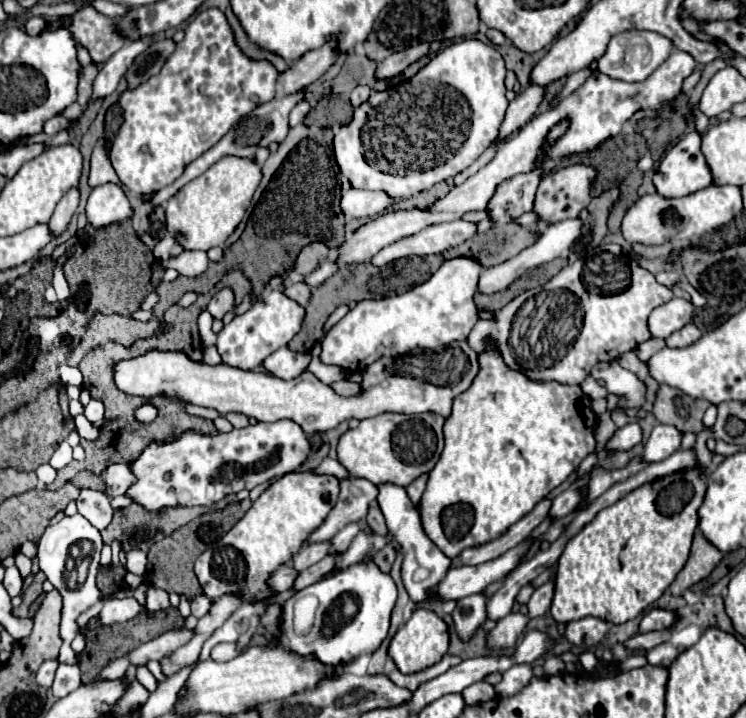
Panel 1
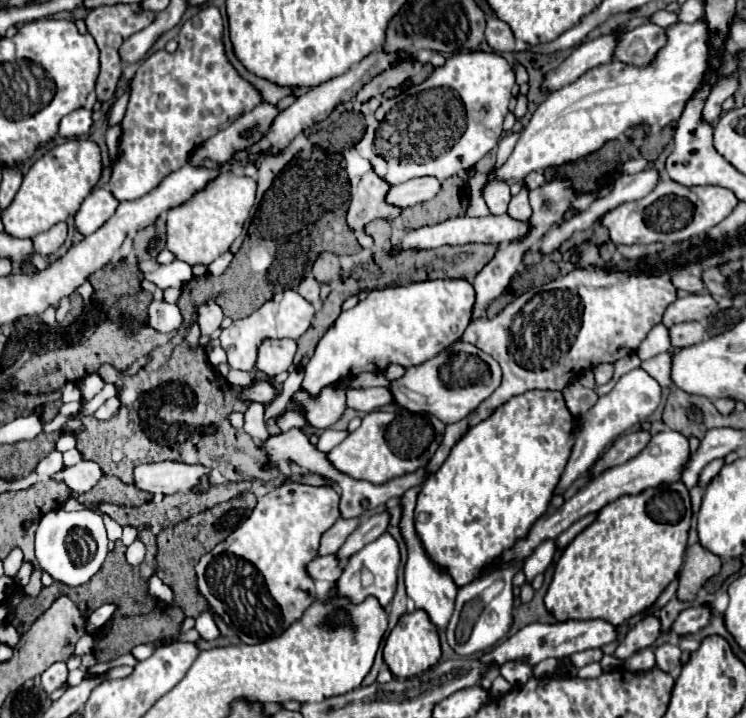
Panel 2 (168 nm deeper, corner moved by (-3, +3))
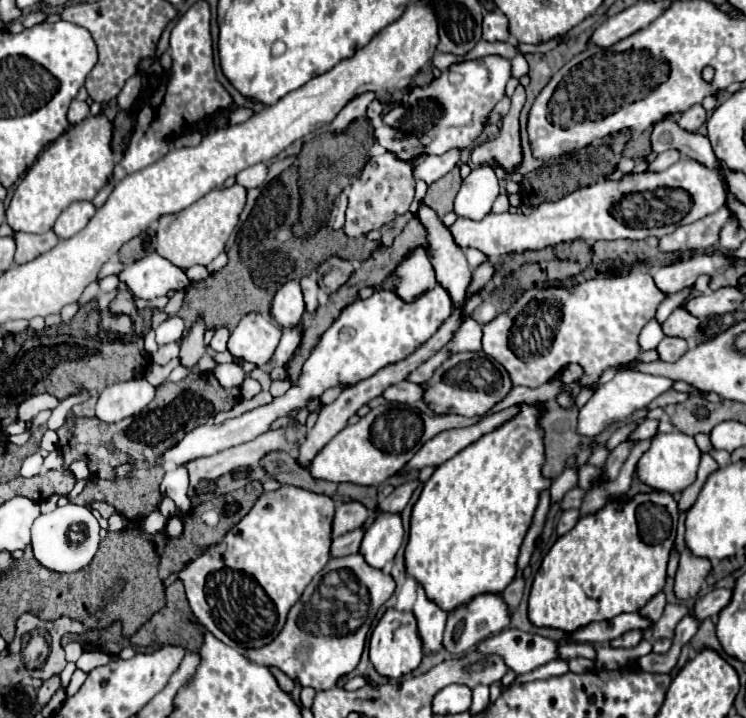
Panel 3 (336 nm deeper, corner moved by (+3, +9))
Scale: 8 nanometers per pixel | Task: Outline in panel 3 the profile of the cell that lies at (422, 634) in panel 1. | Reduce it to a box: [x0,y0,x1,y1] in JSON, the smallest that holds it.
[369,610,423,678]

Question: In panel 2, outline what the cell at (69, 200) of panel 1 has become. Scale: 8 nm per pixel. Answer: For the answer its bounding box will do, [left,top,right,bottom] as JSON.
[33,222,67,258]

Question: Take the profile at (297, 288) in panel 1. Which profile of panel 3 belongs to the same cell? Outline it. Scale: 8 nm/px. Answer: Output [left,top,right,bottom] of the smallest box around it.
[299,276,317,312]

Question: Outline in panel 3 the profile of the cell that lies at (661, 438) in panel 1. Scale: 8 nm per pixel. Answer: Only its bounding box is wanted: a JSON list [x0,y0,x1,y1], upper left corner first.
[635,432,699,494]

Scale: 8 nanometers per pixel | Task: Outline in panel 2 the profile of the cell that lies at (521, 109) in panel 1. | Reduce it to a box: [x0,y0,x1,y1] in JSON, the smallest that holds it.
[543,32,621,92]

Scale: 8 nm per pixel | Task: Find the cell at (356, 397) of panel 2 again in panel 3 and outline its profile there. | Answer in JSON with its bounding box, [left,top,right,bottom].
[383,380,423,404]

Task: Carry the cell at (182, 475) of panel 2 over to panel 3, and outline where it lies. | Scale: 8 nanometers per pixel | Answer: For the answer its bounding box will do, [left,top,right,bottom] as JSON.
[185,428,291,486]

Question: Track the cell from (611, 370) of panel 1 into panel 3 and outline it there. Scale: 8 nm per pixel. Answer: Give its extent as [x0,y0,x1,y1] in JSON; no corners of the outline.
[577,370,673,438]

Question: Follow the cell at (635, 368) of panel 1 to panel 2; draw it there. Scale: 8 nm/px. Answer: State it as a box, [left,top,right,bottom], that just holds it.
[641,348,675,390]

